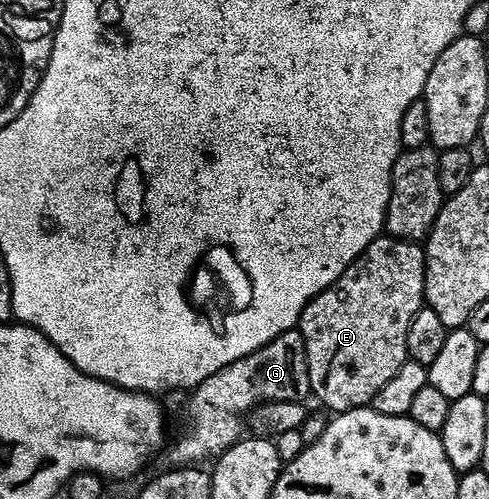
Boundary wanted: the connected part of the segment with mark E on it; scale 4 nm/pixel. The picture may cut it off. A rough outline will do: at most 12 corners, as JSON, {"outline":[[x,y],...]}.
{"outline":[[380,235],[301,311],[311,393],[370,406],[409,360],[422,244]]}

